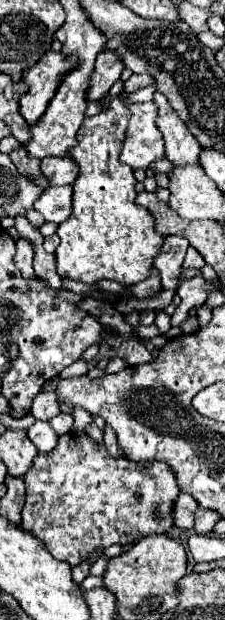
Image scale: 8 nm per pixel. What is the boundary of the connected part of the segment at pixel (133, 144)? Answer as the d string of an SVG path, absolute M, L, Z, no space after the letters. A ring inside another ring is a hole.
M132 103L132 117L128 123L124 147L120 161L132 169L148 169L152 161L158 161L166 155L164 139L156 127L156 105L150 103Z

